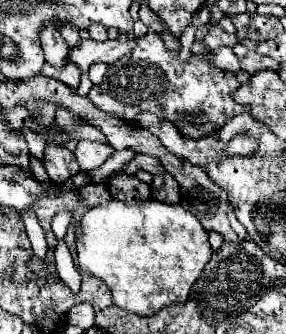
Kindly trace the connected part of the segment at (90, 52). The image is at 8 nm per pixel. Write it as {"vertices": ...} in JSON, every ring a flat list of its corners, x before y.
{"vertices":[[92,38,82,40,80,48,74,48,70,52,70,60,80,68,80,72,88,72,88,68,94,62,106,62,114,64,122,56,130,56,136,46,136,38,128,38,126,42,120,40,106,40,106,42,96,42]]}

